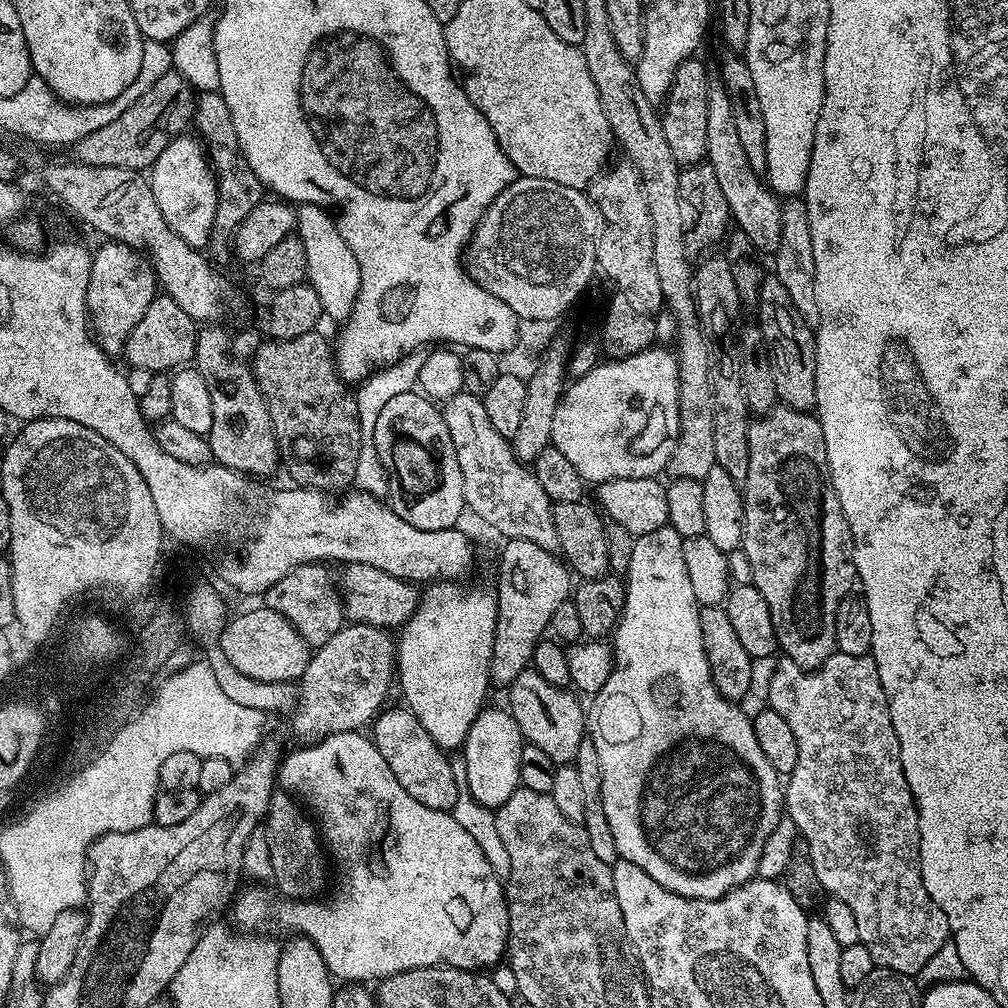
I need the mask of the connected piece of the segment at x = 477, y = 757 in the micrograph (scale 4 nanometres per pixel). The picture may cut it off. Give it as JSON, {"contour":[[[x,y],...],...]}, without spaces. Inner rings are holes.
{"contour":[[[485,707],[474,720],[464,739],[464,784],[466,790],[486,807],[493,810],[513,794],[520,783],[519,756],[522,755],[524,739],[512,713],[503,707]]]}

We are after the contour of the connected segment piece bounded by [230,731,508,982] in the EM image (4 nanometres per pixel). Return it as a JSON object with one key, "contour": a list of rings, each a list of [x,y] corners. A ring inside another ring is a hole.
{"contour":[[[363,731],[339,732],[330,734],[307,745],[309,748],[300,748],[283,757],[278,765],[278,784],[283,791],[295,798],[311,815],[318,825],[319,835],[323,843],[332,851],[331,859],[336,859],[334,866],[334,878],[336,874],[336,889],[332,896],[304,900],[291,900],[280,898],[272,908],[272,896],[262,890],[260,892],[243,892],[235,897],[230,912],[238,916],[246,924],[266,925],[272,912],[276,915],[276,924],[280,928],[289,928],[289,933],[299,934],[318,948],[318,954],[322,954],[322,962],[326,962],[329,973],[340,982],[379,982],[388,976],[398,974],[402,970],[414,970],[415,968],[467,968],[469,970],[488,970],[499,965],[505,959],[508,951],[508,901],[506,888],[501,877],[486,862],[486,854],[482,854],[478,842],[458,826],[458,822],[452,817],[451,812],[442,810],[430,810],[430,806],[422,806],[418,798],[410,798],[406,790],[394,778],[390,766],[386,766],[386,758],[378,754],[378,746]]]}

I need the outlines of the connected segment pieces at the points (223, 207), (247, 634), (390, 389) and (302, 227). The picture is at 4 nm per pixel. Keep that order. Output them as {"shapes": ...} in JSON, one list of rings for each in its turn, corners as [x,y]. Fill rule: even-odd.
{"shapes":[[[[202,92],[196,98],[194,113],[195,135],[202,141],[206,155],[212,165],[216,178],[216,228],[235,230],[240,223],[265,199],[266,189],[260,179],[250,170],[250,162],[246,162],[244,152],[238,142],[238,133],[234,130],[234,118],[230,118],[230,106],[226,106],[221,92]]],[[[257,606],[241,616],[234,615],[221,630],[219,644],[230,660],[230,666],[259,682],[293,683],[306,670],[310,649],[302,634],[282,614]]],[[[420,354],[403,356],[395,364],[373,371],[355,389],[354,395],[358,406],[362,446],[358,450],[358,466],[354,470],[354,478],[356,479],[355,487],[361,492],[369,492],[372,496],[381,498],[387,497],[388,479],[386,478],[386,470],[382,466],[382,458],[378,458],[378,446],[374,442],[374,426],[378,426],[378,414],[382,414],[382,406],[386,406],[386,402],[390,402],[390,398],[398,398],[398,394],[406,394],[417,387],[416,375],[423,361],[424,356]]],[[[301,204],[296,208],[296,231],[302,246],[306,246],[306,280],[314,290],[318,290],[318,298],[322,301],[322,310],[327,319],[343,322],[352,312],[354,302],[360,289],[360,267],[358,258],[346,246],[346,238],[338,234],[336,219],[326,208],[313,204]]]]}

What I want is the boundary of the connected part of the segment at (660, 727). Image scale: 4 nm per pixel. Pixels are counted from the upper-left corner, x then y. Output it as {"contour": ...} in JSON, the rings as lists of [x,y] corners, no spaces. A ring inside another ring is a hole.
{"contour":[[[667,526],[645,536],[636,537],[634,554],[630,554],[630,566],[626,573],[624,614],[617,622],[616,631],[610,640],[614,653],[612,673],[610,678],[606,678],[606,686],[602,686],[602,690],[598,690],[591,697],[592,705],[587,705],[586,732],[592,737],[594,750],[598,750],[598,762],[602,766],[602,810],[606,814],[606,822],[610,822],[610,834],[614,834],[617,857],[626,862],[634,862],[638,870],[646,870],[646,874],[650,874],[650,878],[654,878],[658,886],[674,894],[682,894],[686,898],[713,900],[756,876],[758,858],[762,858],[762,846],[766,846],[766,838],[770,838],[774,826],[778,826],[785,811],[784,788],[782,776],[774,770],[774,766],[758,746],[752,725],[753,717],[744,713],[739,703],[726,699],[718,690],[718,686],[714,686],[710,662],[706,662],[706,646],[702,642],[702,606],[694,598],[694,589],[690,587],[690,574],[686,574],[684,542],[685,539],[678,534],[678,530]]]}

